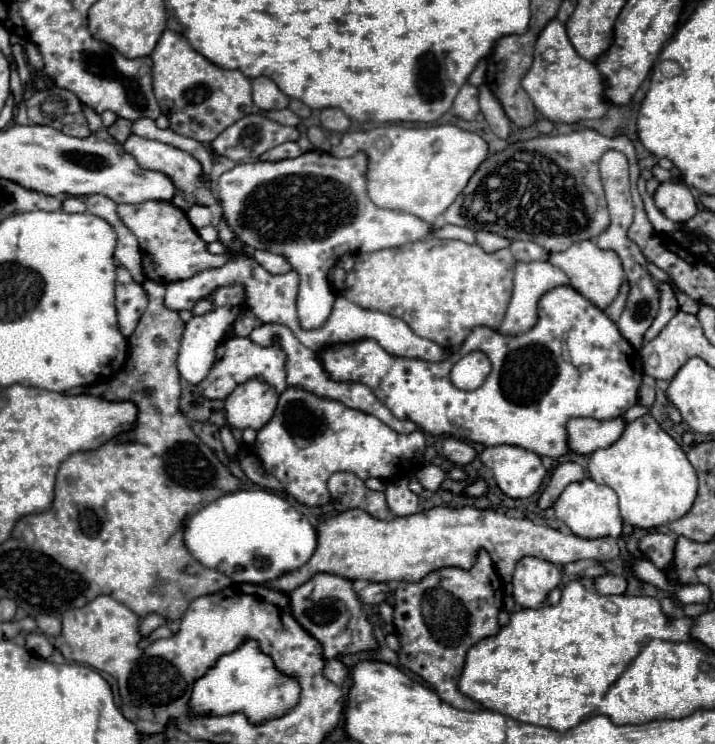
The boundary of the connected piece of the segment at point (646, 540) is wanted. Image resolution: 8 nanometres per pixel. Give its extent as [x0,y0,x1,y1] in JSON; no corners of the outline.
[639,532,675,568]

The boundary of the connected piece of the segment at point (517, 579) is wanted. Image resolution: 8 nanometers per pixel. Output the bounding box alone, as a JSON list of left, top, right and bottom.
[513,556,561,608]

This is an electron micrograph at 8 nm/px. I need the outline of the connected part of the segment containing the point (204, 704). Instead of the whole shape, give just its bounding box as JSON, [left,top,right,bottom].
[191,640,299,722]

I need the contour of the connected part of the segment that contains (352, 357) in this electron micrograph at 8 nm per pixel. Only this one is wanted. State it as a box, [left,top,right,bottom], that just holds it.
[319,286,643,458]

